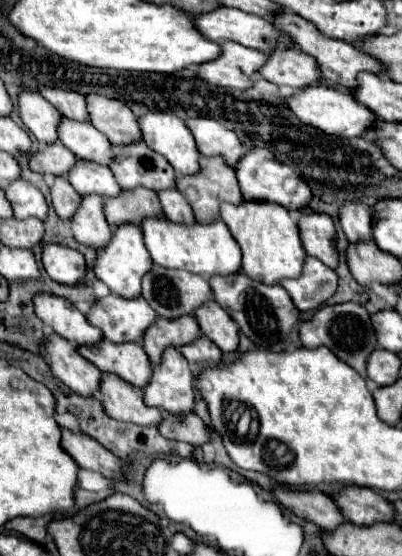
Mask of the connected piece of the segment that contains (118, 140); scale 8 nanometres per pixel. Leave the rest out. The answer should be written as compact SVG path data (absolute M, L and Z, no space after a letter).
M87 94L87 106L91 124L103 132L113 146L129 146L143 140L139 120L123 102L99 94Z

